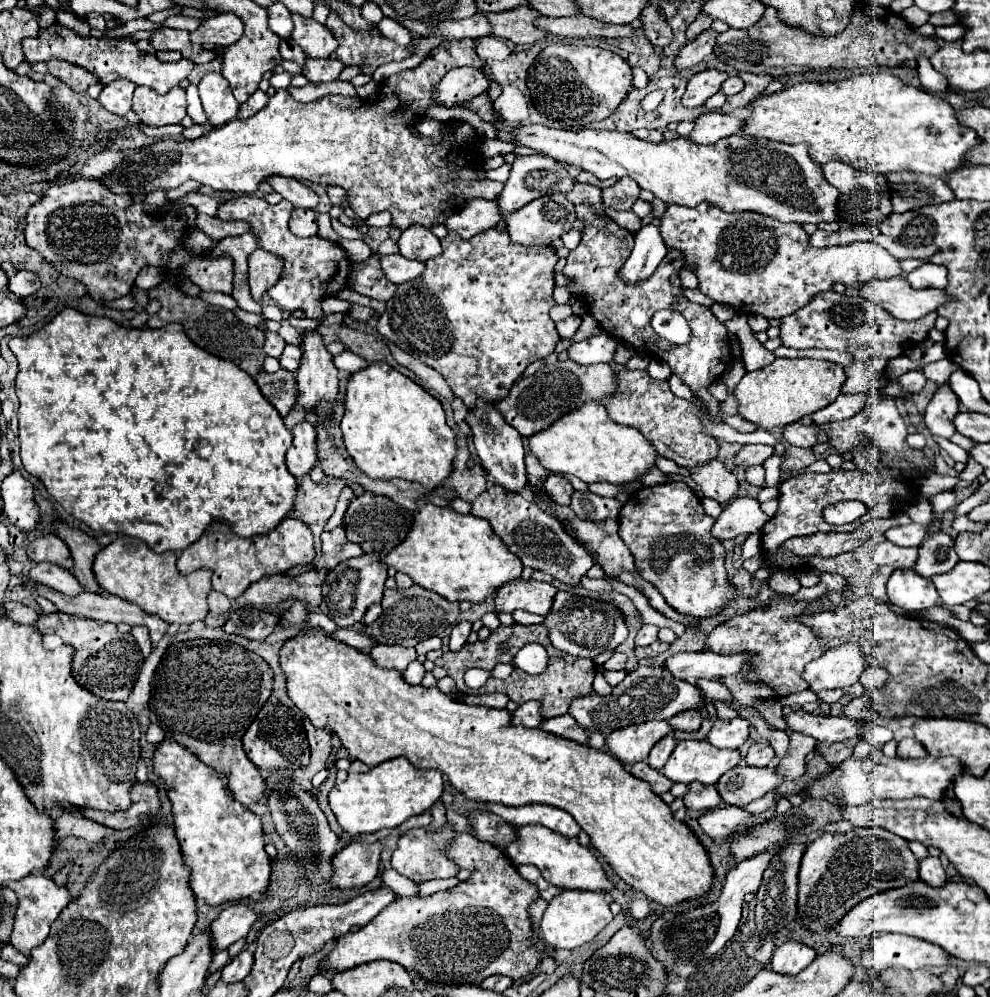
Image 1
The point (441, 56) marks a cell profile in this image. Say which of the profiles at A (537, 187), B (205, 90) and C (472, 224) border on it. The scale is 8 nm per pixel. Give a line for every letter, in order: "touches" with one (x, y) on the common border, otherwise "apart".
A: touches (501, 191)
B: touches (225, 123)
C: touches (468, 203)

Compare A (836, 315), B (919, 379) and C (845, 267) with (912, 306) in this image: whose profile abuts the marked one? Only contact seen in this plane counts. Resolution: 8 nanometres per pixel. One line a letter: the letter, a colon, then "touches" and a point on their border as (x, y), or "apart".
A: touches (890, 313)
B: apart
C: touches (880, 278)

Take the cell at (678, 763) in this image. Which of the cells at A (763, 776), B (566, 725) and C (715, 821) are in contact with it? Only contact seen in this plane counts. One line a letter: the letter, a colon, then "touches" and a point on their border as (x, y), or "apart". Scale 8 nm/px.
A: touches (725, 772)
B: apart
C: apart

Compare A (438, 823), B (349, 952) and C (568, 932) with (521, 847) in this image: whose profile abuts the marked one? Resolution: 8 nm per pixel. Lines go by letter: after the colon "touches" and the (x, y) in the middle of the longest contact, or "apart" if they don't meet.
A: apart
B: touches (510, 860)
C: touches (583, 890)

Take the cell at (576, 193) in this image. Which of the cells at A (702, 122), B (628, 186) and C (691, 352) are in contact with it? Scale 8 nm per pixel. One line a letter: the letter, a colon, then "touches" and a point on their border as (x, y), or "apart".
A: apart
B: touches (602, 197)
C: touches (590, 206)

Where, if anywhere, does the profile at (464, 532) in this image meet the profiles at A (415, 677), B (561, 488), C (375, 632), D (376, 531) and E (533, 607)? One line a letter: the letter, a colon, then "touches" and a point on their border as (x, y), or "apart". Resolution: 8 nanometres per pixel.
A: apart
B: apart
C: touches (436, 593)
D: touches (406, 535)
E: touches (506, 583)

